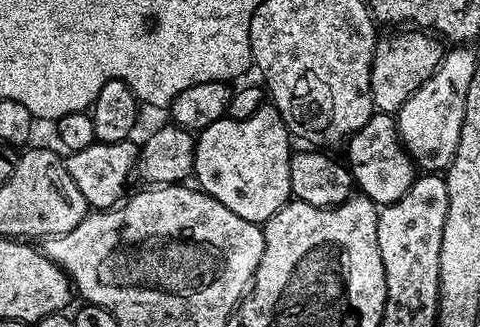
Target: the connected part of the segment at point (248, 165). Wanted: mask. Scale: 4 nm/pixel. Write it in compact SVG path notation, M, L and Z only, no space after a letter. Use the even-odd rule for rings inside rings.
M263 109L247 119L221 119L197 132L193 178L202 192L220 201L224 209L232 209L236 217L264 225L292 199L288 177L290 143L290 130L273 109Z

